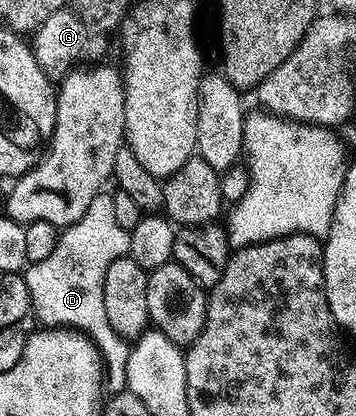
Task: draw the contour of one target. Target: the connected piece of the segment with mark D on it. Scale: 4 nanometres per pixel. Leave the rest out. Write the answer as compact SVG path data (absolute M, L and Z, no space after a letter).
M104 192L93 198L85 210L81 220L66 227L58 235L56 247L45 260L30 263L26 267L23 279L29 288L31 309L34 317L40 318L47 328L70 328L87 335L94 342L105 363L105 382L112 391L127 389L127 365L131 355L128 339L117 336L113 332L113 324L109 324L109 316L105 316L105 272L109 272L109 264L118 258L126 258L131 253L131 232L120 228L115 221L114 200L112 193Z

